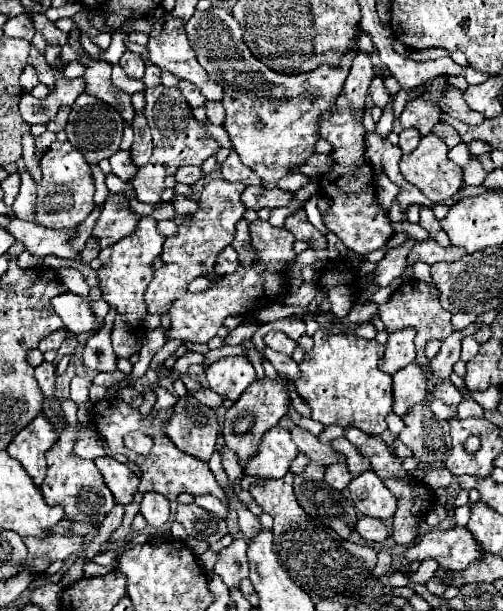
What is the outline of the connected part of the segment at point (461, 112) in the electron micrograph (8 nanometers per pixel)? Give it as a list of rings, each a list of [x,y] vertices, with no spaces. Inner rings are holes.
[[[446,87],[444,89],[444,95],[440,99],[440,109],[446,111],[448,115],[452,115],[452,117],[456,117],[456,119],[460,119],[464,123],[468,123],[468,125],[478,125],[478,123],[484,121],[484,115],[472,111],[466,105],[466,101],[464,101],[462,91],[456,89],[456,87]]]

